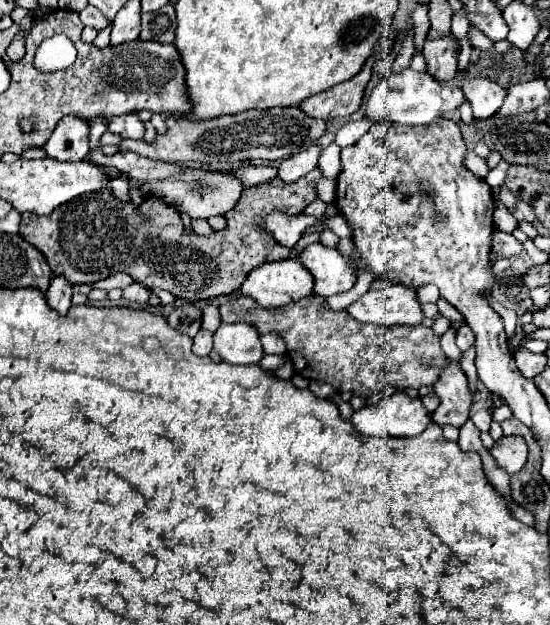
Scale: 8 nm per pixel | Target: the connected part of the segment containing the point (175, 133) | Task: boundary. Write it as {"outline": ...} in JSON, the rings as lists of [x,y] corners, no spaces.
{"outline":[[[271,108],[271,110],[247,110],[233,116],[219,116],[205,122],[187,120],[183,114],[165,118],[167,132],[157,134],[155,142],[145,140],[121,140],[119,150],[131,150],[141,156],[169,162],[169,164],[197,164],[207,170],[233,170],[239,162],[249,158],[279,160],[289,158],[295,152],[305,150],[325,132],[325,120],[311,118],[293,108]]]}

